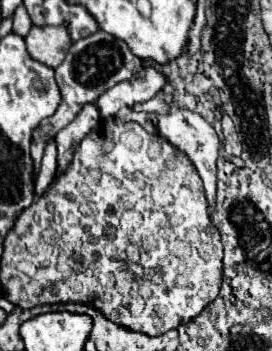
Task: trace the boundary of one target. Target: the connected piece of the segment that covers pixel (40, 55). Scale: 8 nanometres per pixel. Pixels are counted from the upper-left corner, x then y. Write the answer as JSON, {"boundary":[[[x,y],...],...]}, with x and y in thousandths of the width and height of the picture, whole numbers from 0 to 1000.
{"boundary":[[[246,68],[114,74],[107,97],[92,103],[92,120],[99,120],[107,154],[129,171],[188,194],[210,194],[261,131],[261,103],[254,103]]]}

